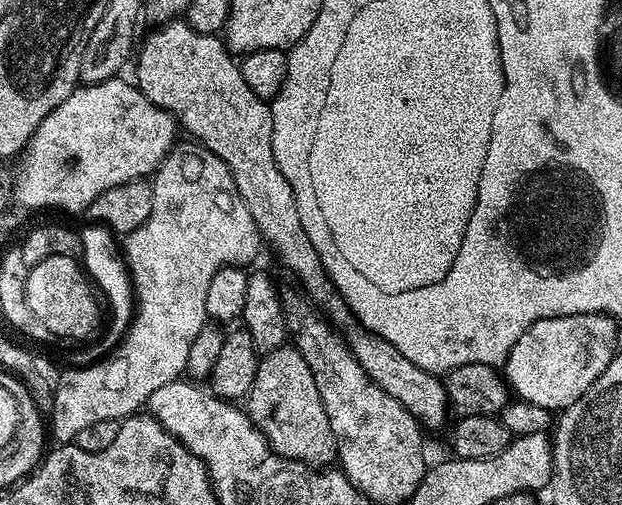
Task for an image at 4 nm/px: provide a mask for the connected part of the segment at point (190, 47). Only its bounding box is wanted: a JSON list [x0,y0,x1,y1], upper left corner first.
[136,18,450,429]

